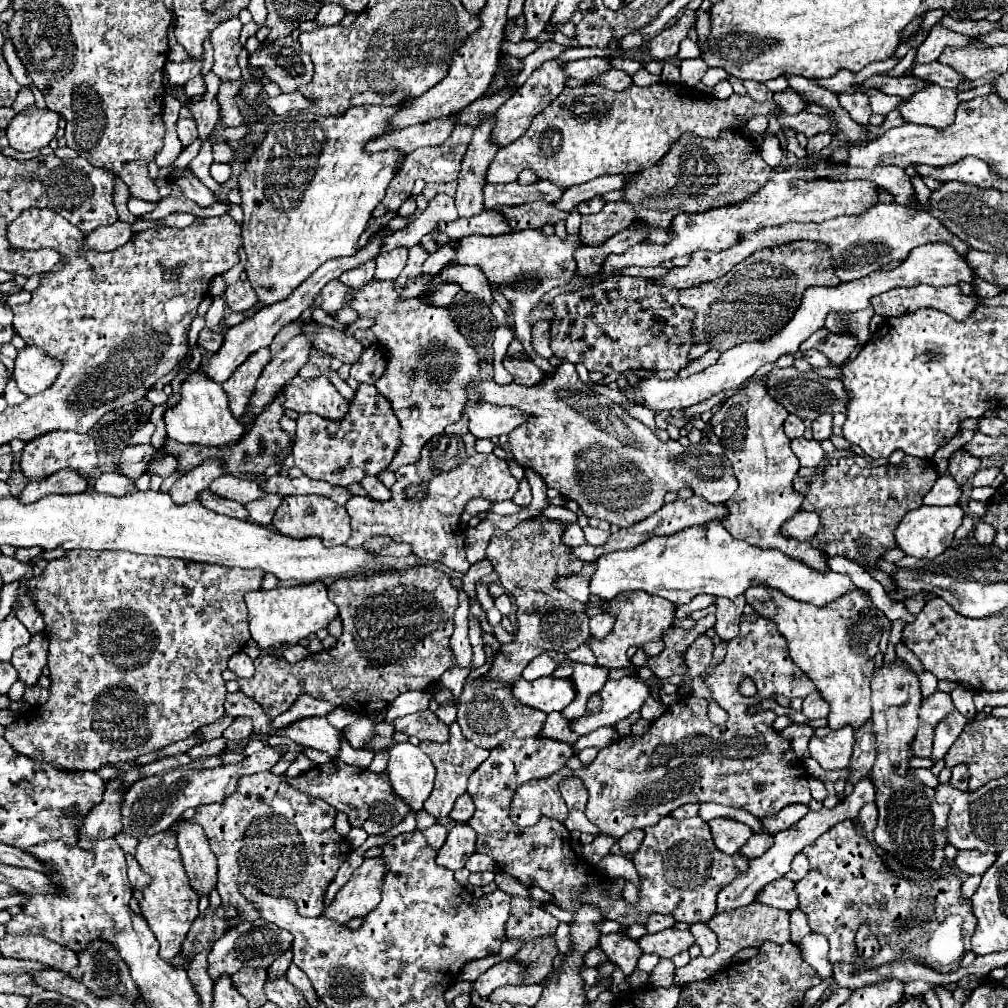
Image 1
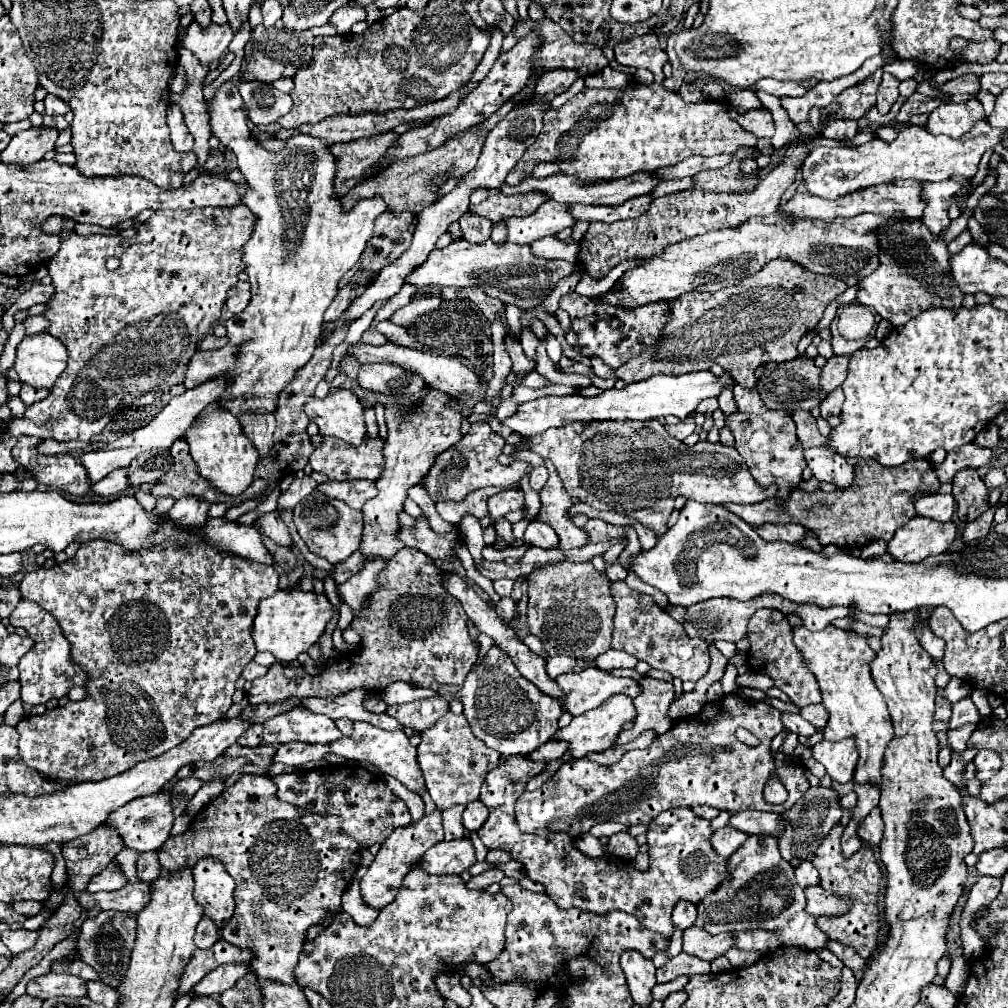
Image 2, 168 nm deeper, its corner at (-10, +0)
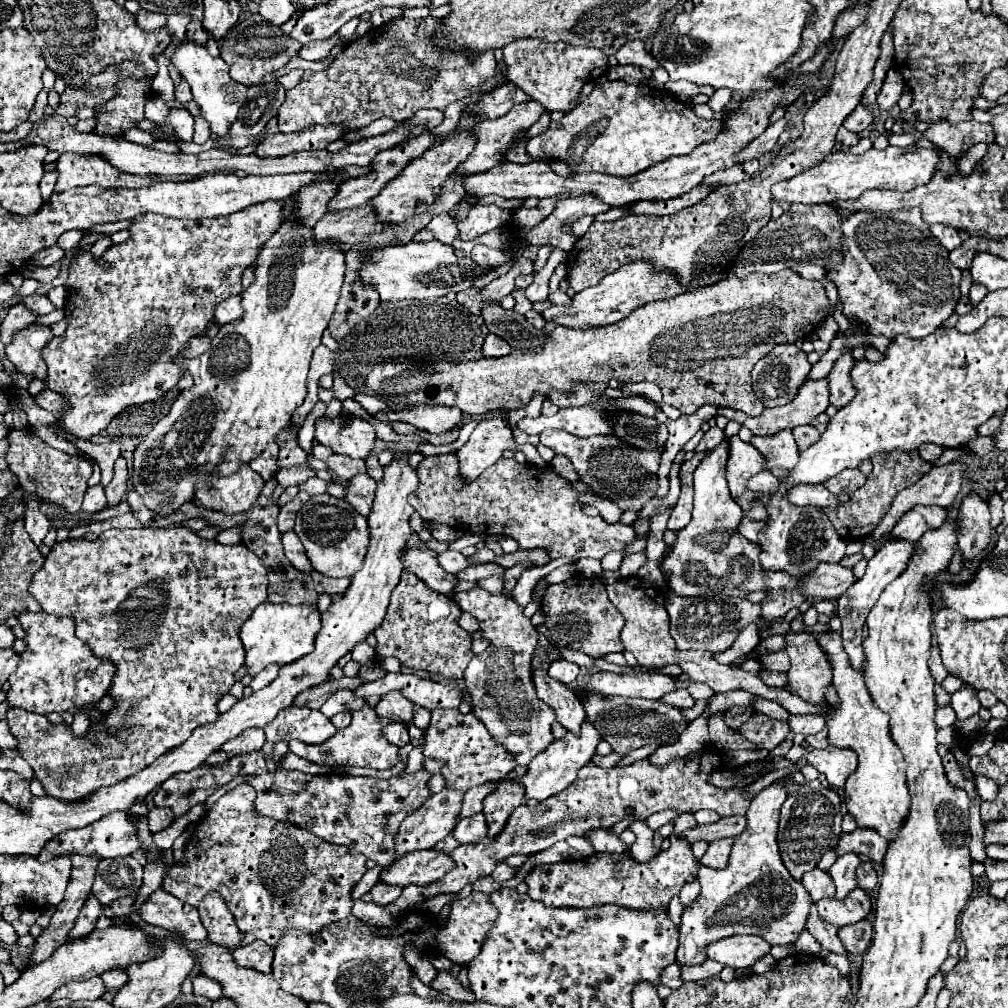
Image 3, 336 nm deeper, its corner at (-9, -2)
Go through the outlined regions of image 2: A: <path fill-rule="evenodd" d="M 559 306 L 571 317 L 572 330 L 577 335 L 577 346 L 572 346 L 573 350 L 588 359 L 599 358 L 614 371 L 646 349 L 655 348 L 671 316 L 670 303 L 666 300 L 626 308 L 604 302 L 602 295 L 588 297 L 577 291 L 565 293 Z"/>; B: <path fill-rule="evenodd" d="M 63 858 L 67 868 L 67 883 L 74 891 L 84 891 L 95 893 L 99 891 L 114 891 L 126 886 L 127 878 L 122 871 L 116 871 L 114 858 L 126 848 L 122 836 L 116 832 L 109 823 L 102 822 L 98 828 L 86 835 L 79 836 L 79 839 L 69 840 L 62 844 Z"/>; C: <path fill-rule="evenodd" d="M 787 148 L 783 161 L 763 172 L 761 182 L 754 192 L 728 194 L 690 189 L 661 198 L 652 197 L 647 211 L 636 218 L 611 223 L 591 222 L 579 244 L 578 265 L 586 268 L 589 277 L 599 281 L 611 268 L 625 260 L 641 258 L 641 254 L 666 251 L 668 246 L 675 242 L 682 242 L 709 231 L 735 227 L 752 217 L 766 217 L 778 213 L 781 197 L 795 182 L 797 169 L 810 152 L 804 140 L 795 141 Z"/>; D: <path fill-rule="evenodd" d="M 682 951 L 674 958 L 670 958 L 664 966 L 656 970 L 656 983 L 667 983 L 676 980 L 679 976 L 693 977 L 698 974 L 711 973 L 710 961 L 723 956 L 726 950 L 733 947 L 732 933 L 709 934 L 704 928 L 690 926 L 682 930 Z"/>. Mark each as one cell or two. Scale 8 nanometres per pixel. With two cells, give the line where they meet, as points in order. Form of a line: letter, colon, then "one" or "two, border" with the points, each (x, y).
A: one
B: two, border (112, 862), (105, 869), (93, 875), (86, 882), (86, 888)
C: one
D: two, border (681, 951), (695, 956), (709, 961)

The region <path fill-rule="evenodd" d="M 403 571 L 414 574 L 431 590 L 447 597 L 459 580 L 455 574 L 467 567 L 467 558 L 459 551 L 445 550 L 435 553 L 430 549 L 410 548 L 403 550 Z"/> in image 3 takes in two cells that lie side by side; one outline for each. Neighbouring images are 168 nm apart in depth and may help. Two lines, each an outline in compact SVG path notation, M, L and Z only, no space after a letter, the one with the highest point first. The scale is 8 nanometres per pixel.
M410 548L403 550L403 571L414 574L425 582L431 590L447 597L453 592L459 580L454 574L449 574L439 566L436 553L430 549Z
M445 550L444 552L437 553L435 557L439 566L441 566L443 570L446 570L446 572L449 572L449 574L455 575L467 567L467 558L459 551L451 552Z

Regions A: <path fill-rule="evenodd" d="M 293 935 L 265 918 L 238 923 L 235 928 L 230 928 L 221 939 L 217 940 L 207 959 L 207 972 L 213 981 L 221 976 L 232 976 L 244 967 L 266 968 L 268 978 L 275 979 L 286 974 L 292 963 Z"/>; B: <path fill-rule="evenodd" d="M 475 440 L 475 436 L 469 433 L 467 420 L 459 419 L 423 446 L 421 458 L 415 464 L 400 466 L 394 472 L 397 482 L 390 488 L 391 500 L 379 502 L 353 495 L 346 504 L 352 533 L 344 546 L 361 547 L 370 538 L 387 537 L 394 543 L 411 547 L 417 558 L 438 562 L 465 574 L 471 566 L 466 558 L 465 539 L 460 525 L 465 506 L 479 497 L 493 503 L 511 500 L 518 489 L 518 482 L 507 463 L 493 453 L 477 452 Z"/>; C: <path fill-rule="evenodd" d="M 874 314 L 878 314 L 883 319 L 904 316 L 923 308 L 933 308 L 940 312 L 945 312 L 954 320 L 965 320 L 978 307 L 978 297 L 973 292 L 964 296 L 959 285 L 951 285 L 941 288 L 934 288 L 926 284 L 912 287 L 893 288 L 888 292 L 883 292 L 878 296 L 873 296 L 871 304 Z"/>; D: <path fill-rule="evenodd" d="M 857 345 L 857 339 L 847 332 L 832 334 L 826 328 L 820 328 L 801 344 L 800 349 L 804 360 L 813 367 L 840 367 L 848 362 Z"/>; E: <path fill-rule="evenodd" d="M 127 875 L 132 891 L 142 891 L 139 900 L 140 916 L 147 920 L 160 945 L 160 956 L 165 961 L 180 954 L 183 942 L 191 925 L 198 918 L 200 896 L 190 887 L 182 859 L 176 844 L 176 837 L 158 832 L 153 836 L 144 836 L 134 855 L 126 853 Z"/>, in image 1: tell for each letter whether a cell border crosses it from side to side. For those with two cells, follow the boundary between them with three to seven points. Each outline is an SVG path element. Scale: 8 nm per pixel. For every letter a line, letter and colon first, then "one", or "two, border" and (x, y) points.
A: two, border (291, 949), (283, 951), (268, 969)
B: one
C: one
D: two, border (802, 350), (804, 348), (813, 348), (820, 351), (826, 357), (829, 365)
E: two, border (134, 854), (134, 859), (138, 866), (149, 877), (149, 882), (142, 891)

